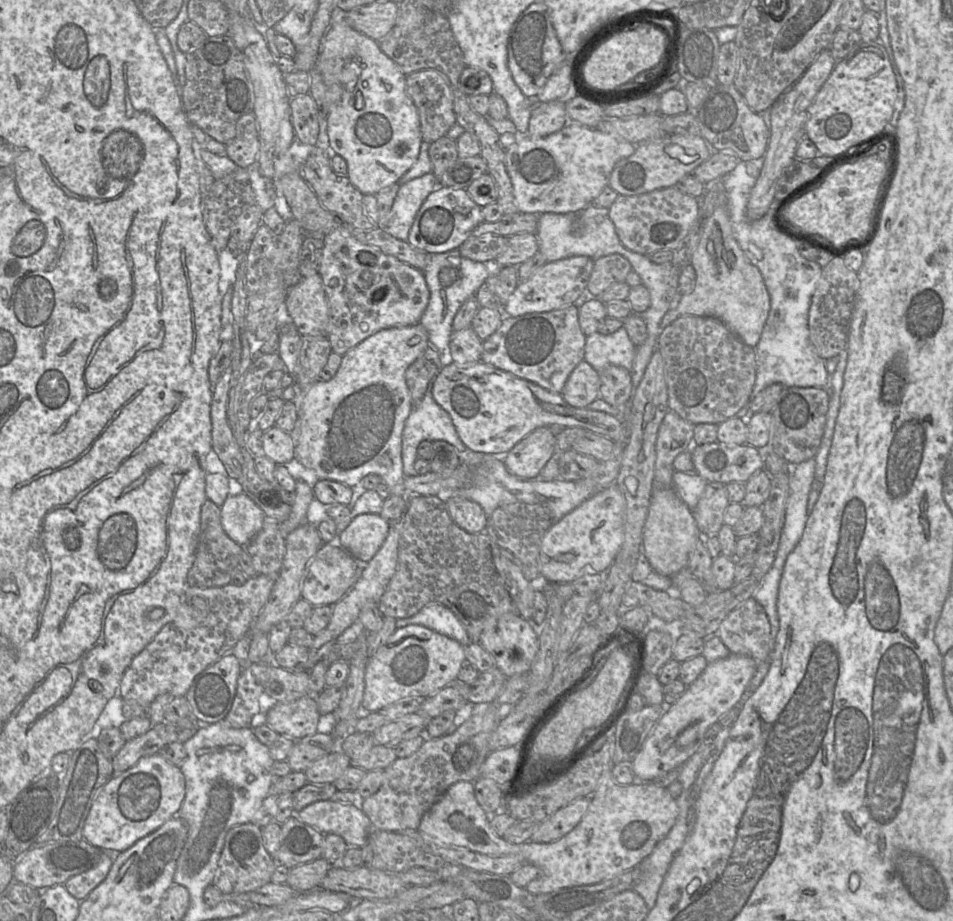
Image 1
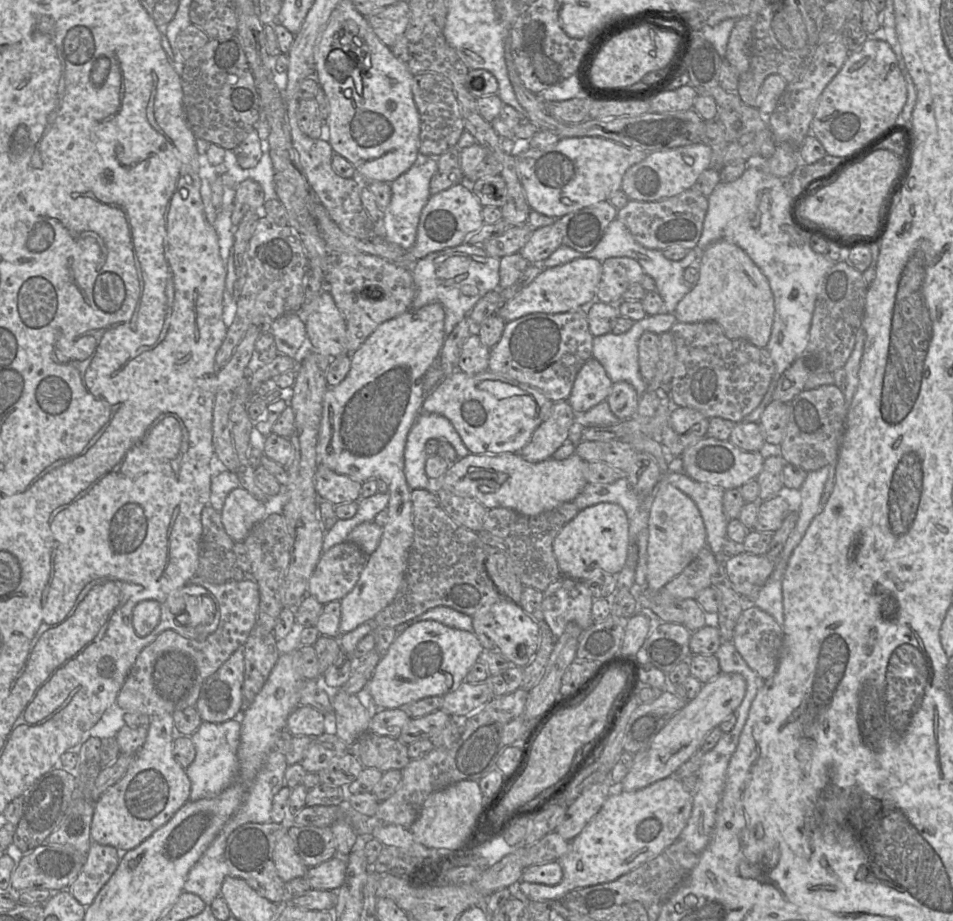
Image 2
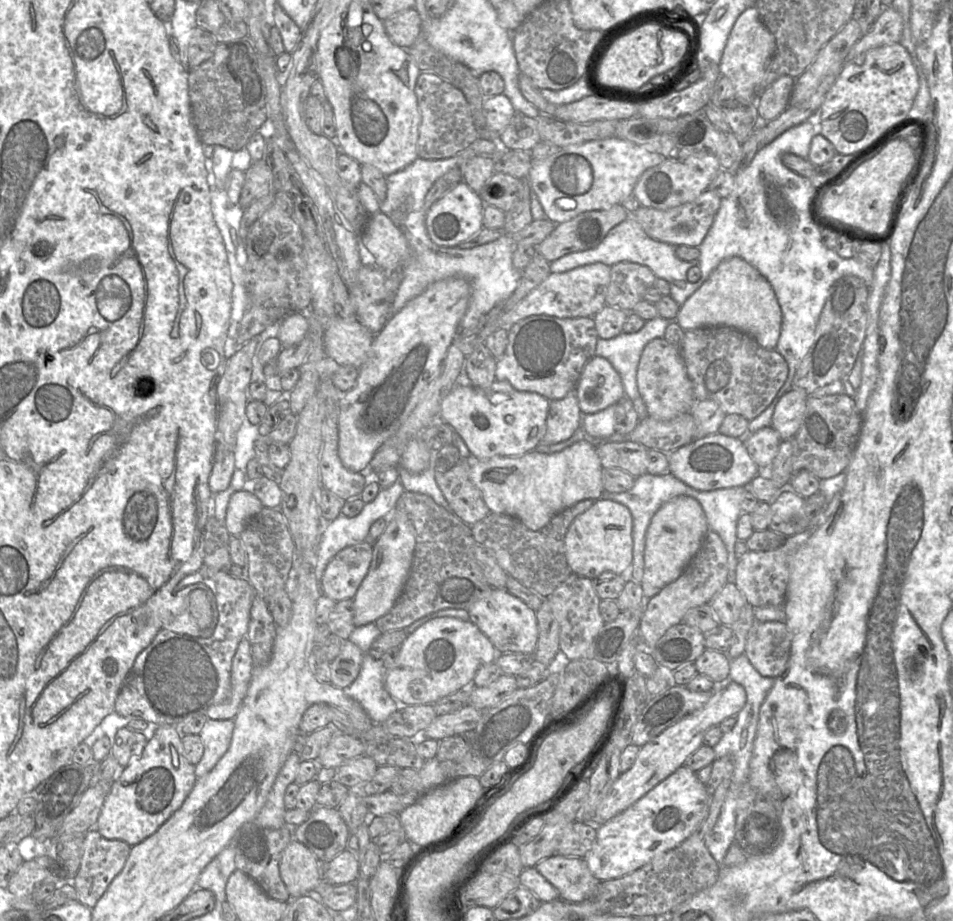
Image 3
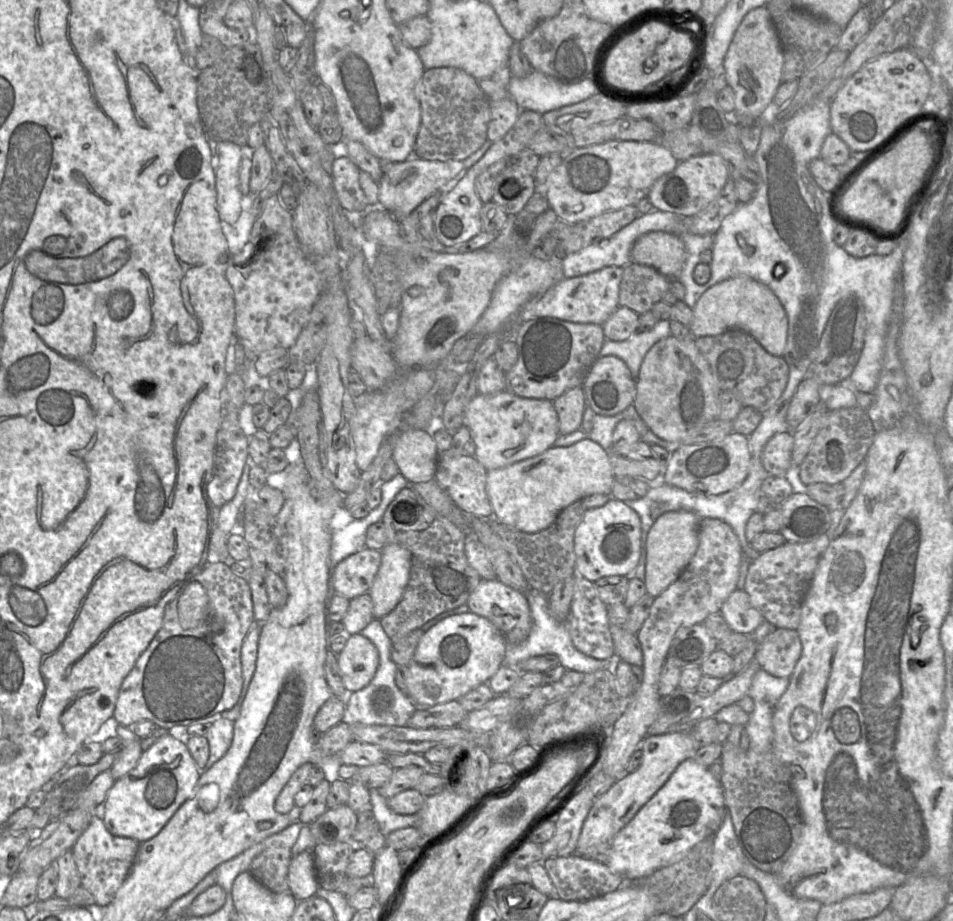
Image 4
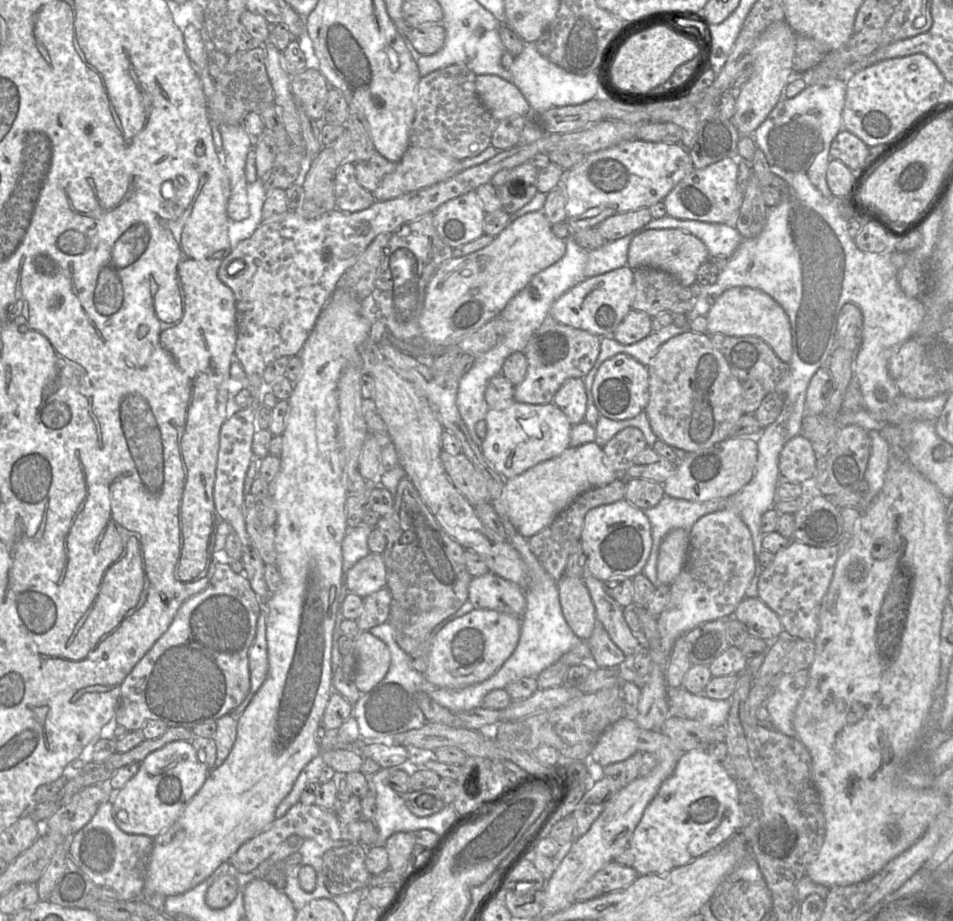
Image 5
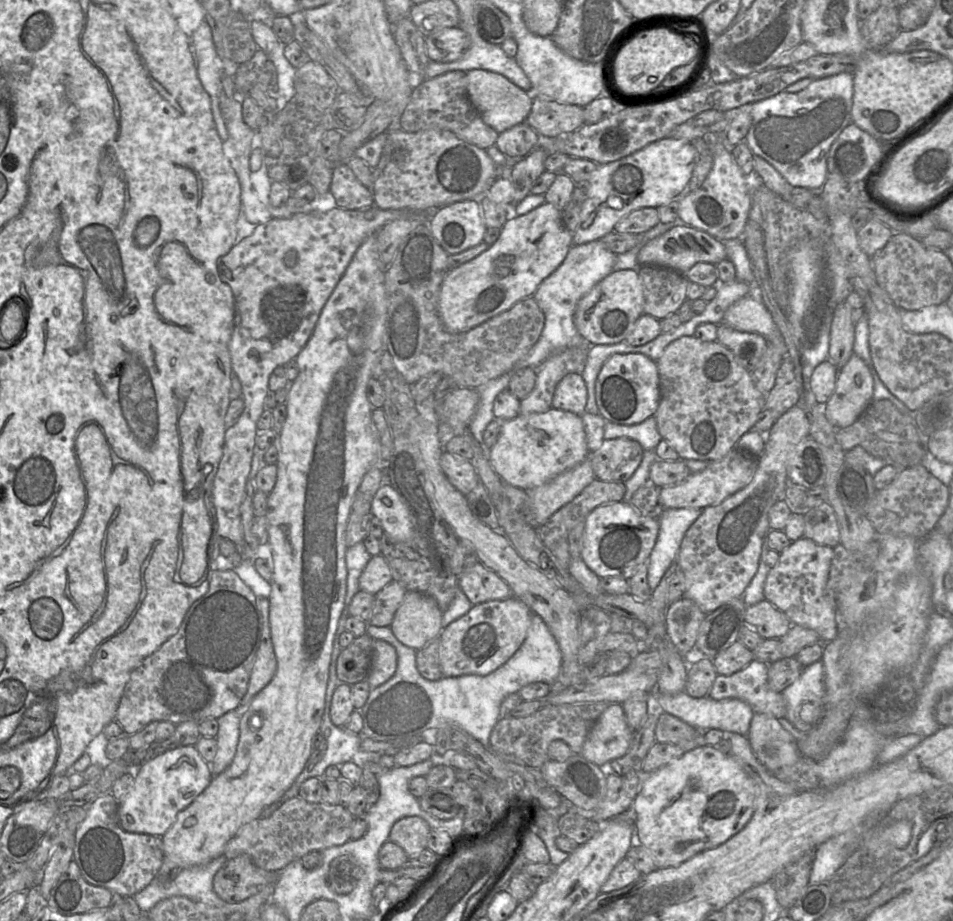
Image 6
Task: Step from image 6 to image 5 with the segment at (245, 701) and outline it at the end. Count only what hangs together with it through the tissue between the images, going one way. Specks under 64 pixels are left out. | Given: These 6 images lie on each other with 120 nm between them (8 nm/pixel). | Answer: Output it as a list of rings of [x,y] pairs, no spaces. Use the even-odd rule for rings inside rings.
[[[262,605],[262,610],[258,617],[255,639],[249,649],[248,655],[250,690],[242,703],[229,714],[236,721],[239,720],[255,693],[266,680],[268,674],[269,662],[266,640],[266,610],[264,605]]]

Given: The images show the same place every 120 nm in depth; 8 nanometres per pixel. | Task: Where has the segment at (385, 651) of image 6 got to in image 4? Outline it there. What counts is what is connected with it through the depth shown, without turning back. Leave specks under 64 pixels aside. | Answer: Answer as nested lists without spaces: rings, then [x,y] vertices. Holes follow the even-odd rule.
[[[362,634],[349,636],[344,649],[337,655],[344,687],[356,692],[367,686],[379,665],[376,646]]]

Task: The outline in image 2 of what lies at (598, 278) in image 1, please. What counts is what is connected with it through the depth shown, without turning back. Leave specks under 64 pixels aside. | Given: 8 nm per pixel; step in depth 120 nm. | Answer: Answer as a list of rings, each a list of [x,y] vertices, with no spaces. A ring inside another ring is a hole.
[[[611,257],[602,263],[602,275],[598,285],[596,300],[618,304],[624,292],[633,284],[640,283],[644,269],[630,257]]]

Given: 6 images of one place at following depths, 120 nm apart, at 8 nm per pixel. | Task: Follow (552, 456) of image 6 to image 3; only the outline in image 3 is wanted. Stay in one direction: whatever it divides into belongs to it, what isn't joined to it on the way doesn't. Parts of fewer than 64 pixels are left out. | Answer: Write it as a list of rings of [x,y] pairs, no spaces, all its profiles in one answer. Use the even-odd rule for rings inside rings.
[[[462,379],[443,399],[438,420],[453,427],[478,461],[517,456],[533,451],[541,444],[547,429],[549,404],[546,397],[516,390],[507,381],[495,380],[488,387],[478,387]]]

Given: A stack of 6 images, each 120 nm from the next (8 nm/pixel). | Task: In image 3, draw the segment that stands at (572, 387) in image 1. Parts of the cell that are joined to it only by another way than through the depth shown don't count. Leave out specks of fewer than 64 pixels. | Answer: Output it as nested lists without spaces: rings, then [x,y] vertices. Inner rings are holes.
[[[596,355],[584,366],[575,394],[585,414],[601,411],[625,397],[619,373],[606,358]]]

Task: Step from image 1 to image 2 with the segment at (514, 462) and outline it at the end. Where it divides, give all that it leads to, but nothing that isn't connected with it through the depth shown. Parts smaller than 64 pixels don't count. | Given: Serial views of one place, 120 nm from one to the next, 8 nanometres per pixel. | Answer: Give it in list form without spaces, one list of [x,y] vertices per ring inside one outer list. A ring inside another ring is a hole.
[[[567,401],[555,402],[546,420],[534,431],[519,454],[532,463],[552,458],[554,452],[567,442],[575,417],[576,413]]]

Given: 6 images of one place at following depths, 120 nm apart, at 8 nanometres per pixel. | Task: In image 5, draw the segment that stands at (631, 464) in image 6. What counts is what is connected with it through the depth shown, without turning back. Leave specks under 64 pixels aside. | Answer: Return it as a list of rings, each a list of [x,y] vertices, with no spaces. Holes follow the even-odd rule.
[[[626,427],[602,447],[604,464],[618,474],[618,479],[623,479],[634,458],[646,447],[643,433],[638,428]]]

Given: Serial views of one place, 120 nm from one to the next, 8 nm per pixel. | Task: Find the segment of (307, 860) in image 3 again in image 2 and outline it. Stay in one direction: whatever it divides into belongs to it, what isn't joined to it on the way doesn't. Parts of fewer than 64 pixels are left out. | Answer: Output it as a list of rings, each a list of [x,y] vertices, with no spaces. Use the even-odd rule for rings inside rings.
[[[287,833],[282,834],[277,840],[273,851],[273,861],[277,873],[284,882],[304,877],[308,870],[295,852],[293,842]]]

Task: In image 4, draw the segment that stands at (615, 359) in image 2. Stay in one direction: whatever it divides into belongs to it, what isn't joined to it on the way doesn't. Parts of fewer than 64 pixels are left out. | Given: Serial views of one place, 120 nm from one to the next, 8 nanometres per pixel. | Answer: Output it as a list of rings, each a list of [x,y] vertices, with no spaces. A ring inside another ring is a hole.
[[[659,320],[652,329],[646,332],[635,332],[628,339],[624,341],[612,341],[605,339],[603,346],[599,352],[599,358],[605,356],[617,356],[622,359],[628,366],[633,378],[636,379],[640,373],[640,367],[644,360],[645,355],[650,348],[658,341],[671,336],[670,323],[668,320]]]

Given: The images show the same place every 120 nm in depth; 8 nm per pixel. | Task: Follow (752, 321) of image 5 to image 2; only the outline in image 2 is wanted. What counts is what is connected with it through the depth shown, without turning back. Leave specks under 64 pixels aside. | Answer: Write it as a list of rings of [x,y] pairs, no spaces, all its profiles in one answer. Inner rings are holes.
[[[718,240],[700,255],[697,283],[678,303],[673,314],[682,323],[716,322],[729,339],[745,340],[758,348],[764,348],[769,342],[774,320],[774,297],[768,279],[748,254],[731,241]]]

